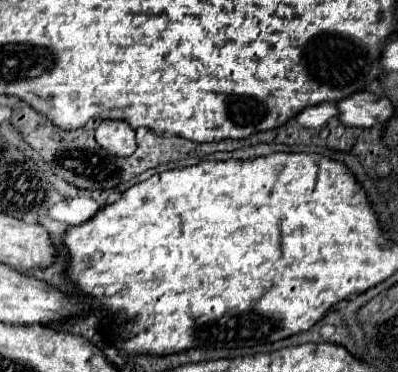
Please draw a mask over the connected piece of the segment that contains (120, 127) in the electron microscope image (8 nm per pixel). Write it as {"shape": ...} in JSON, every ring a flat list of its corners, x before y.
{"shape":[[102,120,96,128,96,142,116,156,130,156,136,150,136,130,124,120]]}

